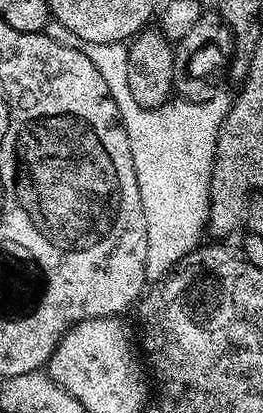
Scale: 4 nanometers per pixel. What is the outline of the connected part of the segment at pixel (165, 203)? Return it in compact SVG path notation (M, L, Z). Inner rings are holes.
M50 21L47 23L47 28L45 33L49 35L50 38L53 40L57 40L57 44L65 44L65 48L74 48L76 52L85 52L85 56L89 56L89 60L93 60L94 66L97 68L97 72L101 72L101 77L105 79L105 84L109 84L109 92L113 96L113 100L117 104L117 108L119 109L119 121L123 123L123 127L125 128L125 136L129 140L129 152L133 156L133 168L137 172L137 188L141 192L141 208L145 212L145 232L149 236L149 248L145 252L145 272L147 273L147 280L148 283L154 284L164 278L167 277L168 274L171 273L172 270L175 269L176 266L178 266L179 261L181 261L182 258L185 257L186 254L192 254L194 250L197 249L197 247L204 241L205 238L205 231L207 229L207 217L209 216L209 204L211 203L211 197L209 196L209 188L211 187L211 173L213 172L213 160L215 159L215 153L217 152L217 136L221 132L221 124L225 120L225 116L227 115L227 108L229 105L229 98L226 98L225 95L223 95L223 92L216 92L215 95L213 95L212 98L209 100L205 100L204 102L189 102L186 100L180 101L178 104L179 106L179 114L163 114L167 112L160 112L159 110L146 110L145 108L141 108L141 104L137 104L137 100L133 100L132 94L129 93L129 52L127 51L128 43L127 42L110 42L109 44L97 44L93 40L81 40L81 36L77 36L70 28L65 28L65 24L61 24L57 21Z

